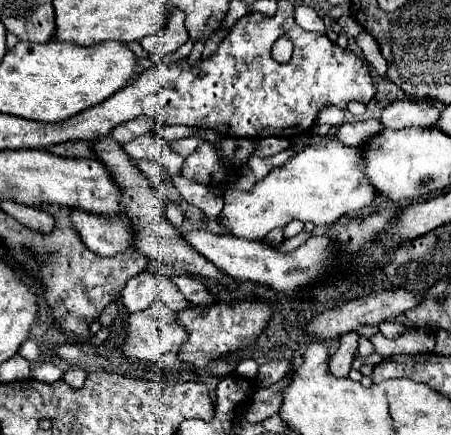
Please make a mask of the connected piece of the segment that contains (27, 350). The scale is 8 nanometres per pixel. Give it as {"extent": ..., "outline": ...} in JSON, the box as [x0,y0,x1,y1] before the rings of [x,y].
{"extent":[19,340,39,361],"outline":[[[25,340],[19,348],[19,354],[28,361],[35,361],[39,358],[39,346],[33,340]]]}

